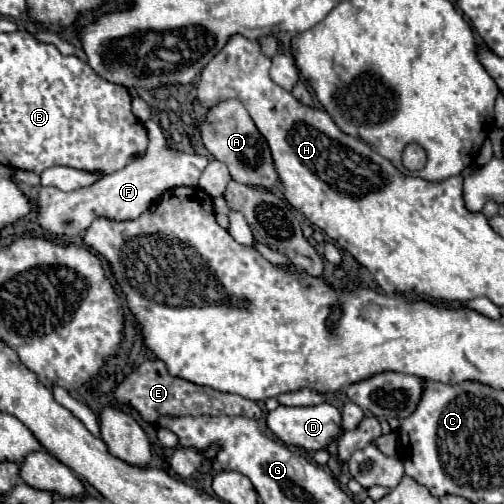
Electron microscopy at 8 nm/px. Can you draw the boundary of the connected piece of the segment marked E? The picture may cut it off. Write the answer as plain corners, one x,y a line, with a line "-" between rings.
146,359
140,363
114,391
116,401
130,405
140,413
140,417
156,425
160,417
198,417
198,415
242,415
242,417
252,417
260,419
262,409
256,401
250,401
240,395
200,387
196,383
190,383
182,377
174,377
168,373
168,367
162,359

